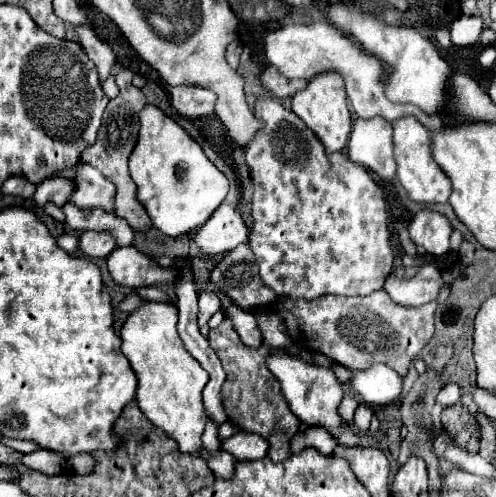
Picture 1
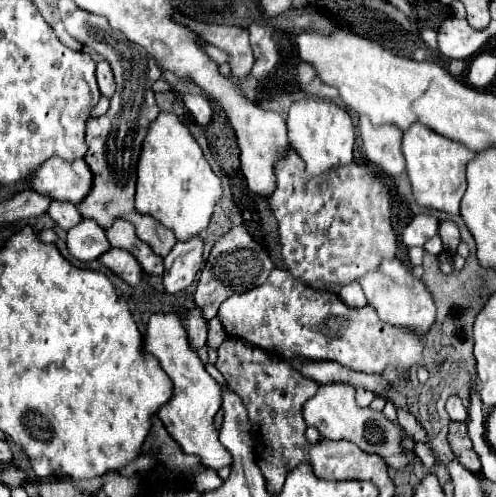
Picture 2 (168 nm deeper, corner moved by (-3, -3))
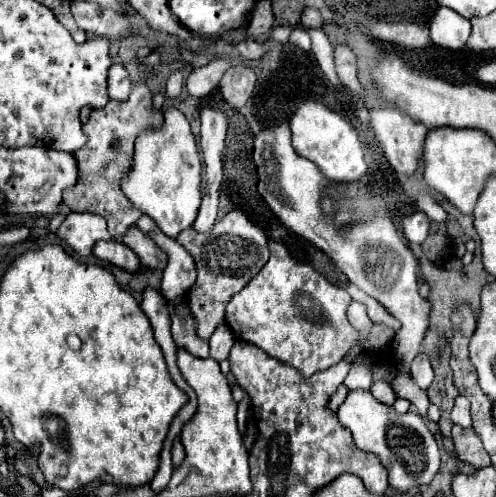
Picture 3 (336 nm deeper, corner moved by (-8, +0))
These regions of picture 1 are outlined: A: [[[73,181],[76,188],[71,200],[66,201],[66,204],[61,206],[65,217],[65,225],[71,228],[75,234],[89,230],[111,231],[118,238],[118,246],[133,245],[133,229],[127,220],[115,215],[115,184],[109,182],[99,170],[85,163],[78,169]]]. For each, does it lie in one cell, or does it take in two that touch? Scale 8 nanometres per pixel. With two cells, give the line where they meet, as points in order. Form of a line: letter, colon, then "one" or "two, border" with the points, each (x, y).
A: two, border (69, 201), (80, 207), (102, 207), (114, 214)

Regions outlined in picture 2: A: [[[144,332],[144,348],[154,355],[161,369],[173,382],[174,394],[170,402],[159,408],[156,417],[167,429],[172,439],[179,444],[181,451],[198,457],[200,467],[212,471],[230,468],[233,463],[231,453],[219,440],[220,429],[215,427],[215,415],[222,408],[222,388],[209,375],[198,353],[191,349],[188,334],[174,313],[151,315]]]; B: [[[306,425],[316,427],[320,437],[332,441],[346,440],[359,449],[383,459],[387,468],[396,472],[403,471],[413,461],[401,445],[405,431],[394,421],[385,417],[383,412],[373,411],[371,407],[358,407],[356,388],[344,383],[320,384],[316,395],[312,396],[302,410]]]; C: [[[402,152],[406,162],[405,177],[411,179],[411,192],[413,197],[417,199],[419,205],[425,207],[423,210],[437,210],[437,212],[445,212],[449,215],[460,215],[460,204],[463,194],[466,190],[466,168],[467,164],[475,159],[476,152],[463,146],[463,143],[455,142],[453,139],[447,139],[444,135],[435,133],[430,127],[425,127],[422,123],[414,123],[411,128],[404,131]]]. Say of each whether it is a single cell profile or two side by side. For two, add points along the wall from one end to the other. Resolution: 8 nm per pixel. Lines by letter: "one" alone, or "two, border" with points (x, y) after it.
A: one
B: one
C: one

